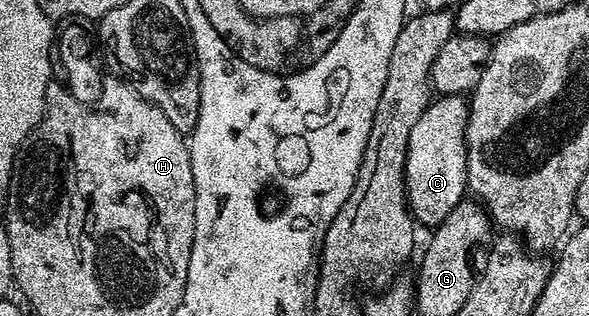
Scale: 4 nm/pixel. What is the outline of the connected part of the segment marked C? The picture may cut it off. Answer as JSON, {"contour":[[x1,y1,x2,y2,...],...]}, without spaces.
{"contour":[[463,95,440,96,433,99,428,109,414,122,406,150,404,192,408,195,408,210,417,225,440,224,450,210,465,199,468,192,468,171,464,142,468,125,469,101]]}

